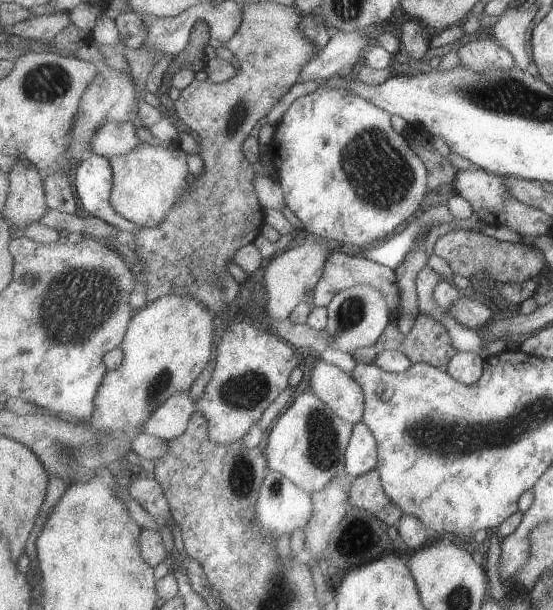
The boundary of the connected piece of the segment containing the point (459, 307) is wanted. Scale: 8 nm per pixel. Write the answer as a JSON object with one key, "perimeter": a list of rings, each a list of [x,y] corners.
{"perimeter":[[[463,296],[460,301],[456,301],[450,312],[450,315],[463,327],[477,332],[481,332],[482,327],[486,327],[494,317],[497,317],[488,305]]]}

